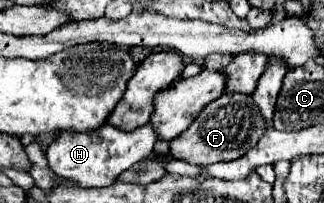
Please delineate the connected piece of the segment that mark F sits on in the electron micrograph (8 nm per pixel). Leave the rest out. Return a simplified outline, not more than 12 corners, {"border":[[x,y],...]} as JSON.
{"border":[[222,94],[178,138],[174,158],[228,162],[256,146],[266,122],[252,96]]}

